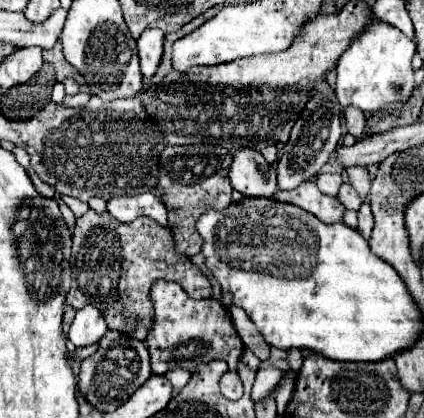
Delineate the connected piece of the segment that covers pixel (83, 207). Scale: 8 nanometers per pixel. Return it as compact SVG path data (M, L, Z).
M64 195L62 197L64 199L64 203L72 209L72 213L76 215L76 217L80 217L82 213L86 213L90 207L88 207L88 203L82 203L82 201L78 201L78 199L74 199L74 197L68 197L68 195Z

